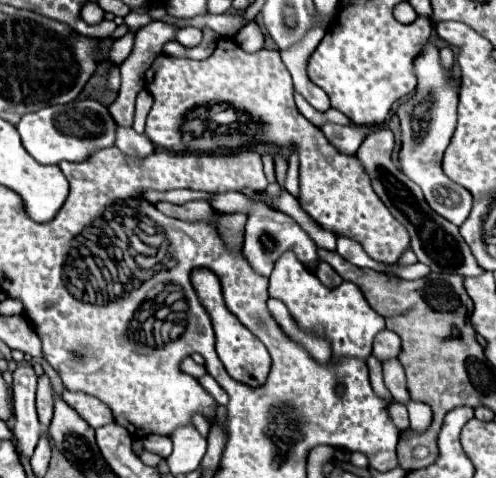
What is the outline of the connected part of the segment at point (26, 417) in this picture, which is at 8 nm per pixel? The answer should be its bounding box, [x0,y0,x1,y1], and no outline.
[13,366,41,456]

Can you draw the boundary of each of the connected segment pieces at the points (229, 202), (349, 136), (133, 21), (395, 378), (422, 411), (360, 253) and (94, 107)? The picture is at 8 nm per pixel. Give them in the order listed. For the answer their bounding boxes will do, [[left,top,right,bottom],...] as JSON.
[[209,192,319,276],[321,124,365,156],[124,11,152,32],[383,360,409,404],[407,402,431,426],[336,236,367,268],[17,100,117,164]]

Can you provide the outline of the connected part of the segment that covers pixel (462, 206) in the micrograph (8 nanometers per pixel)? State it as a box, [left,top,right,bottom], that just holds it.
[397,42,471,226]

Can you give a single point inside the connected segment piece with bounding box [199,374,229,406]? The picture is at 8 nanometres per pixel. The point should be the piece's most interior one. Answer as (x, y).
(208, 382)

